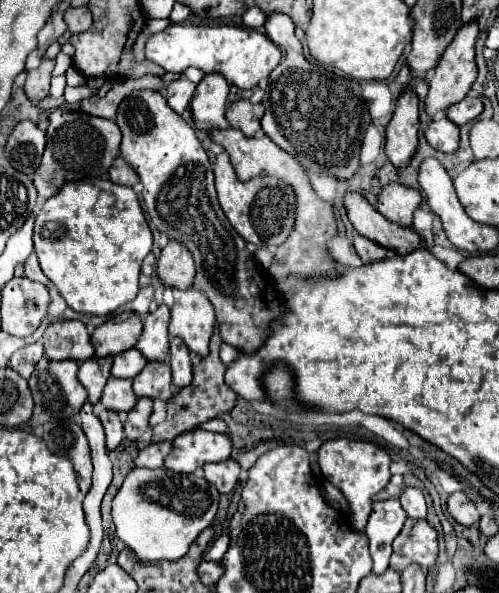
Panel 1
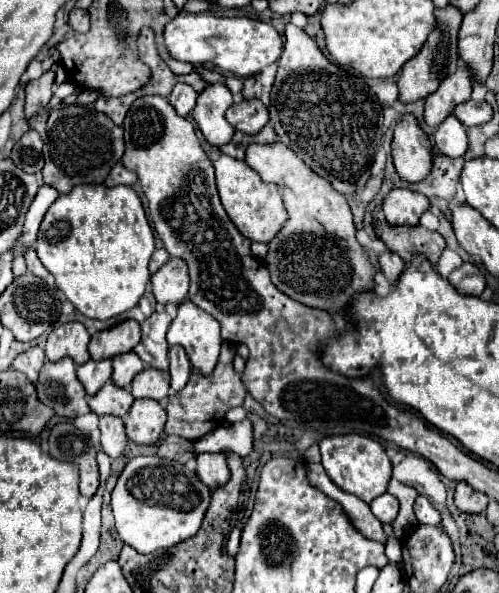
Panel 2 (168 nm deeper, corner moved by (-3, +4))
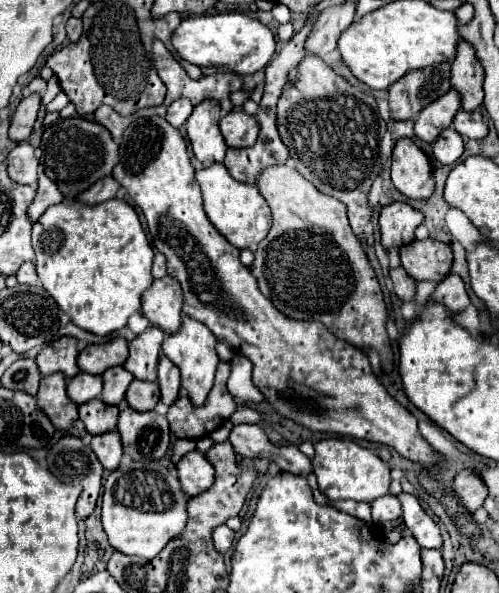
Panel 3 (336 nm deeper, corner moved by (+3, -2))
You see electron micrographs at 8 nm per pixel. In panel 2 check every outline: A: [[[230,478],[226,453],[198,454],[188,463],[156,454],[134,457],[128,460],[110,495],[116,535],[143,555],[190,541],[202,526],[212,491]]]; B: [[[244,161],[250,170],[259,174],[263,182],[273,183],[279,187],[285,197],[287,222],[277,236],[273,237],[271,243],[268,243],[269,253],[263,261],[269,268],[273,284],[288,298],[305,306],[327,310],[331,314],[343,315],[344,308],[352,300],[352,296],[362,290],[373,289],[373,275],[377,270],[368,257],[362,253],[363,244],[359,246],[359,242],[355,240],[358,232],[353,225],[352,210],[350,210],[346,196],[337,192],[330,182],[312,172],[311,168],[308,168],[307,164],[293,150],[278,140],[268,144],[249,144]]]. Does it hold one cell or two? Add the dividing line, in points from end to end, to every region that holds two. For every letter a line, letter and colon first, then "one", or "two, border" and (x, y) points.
A: two, border (195, 459), (196, 474), (212, 490)
B: one

